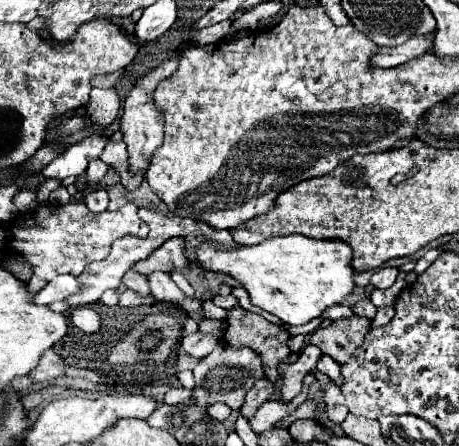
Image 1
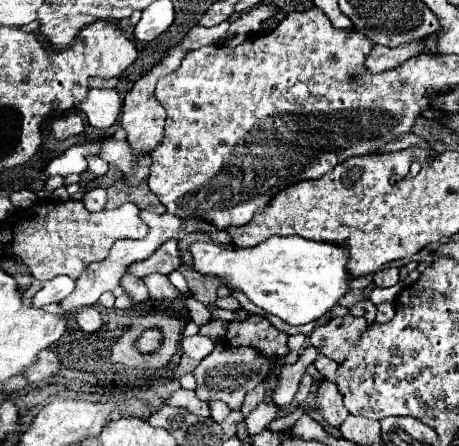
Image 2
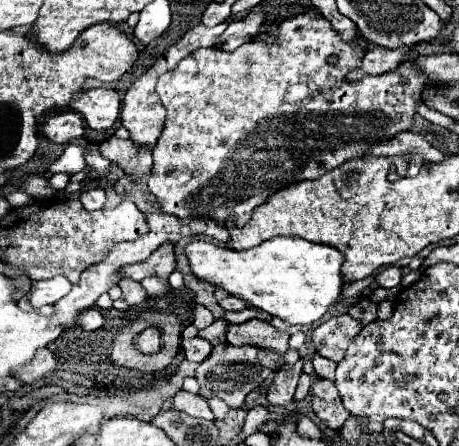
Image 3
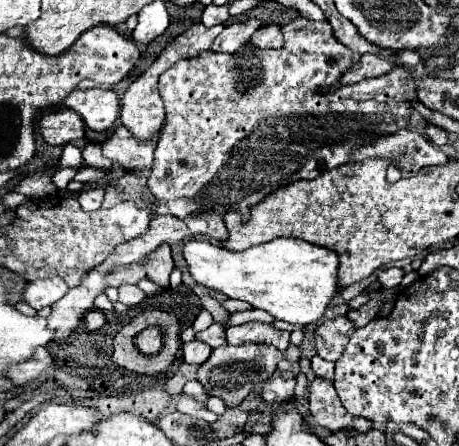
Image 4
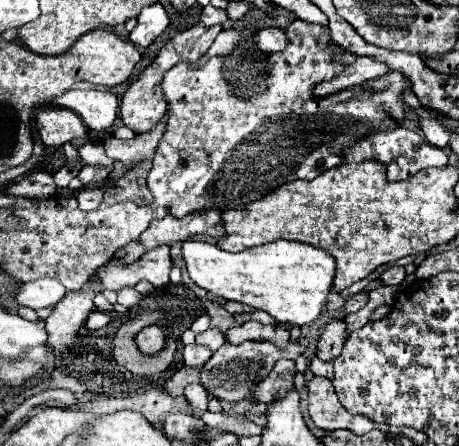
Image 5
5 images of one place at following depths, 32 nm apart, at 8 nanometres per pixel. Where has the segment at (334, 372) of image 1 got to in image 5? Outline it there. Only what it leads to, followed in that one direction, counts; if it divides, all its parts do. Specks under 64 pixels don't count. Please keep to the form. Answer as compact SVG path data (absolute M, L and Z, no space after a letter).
M312 358L310 364L308 364L308 370L314 374L314 376L324 376L328 380L332 380L332 362L324 362L320 358Z

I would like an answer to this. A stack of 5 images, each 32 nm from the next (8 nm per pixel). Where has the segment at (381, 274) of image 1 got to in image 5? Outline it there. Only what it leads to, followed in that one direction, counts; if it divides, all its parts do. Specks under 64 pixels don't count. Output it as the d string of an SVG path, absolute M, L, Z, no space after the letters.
M394 266L394 268L388 268L380 278L382 278L382 282L388 284L388 286L398 286L398 284L404 282L406 270L404 270L402 266Z

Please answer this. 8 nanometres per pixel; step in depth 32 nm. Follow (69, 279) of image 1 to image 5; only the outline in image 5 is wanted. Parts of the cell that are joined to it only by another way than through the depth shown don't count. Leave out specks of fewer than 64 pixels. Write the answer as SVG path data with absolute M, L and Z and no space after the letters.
M40 278L16 288L16 304L28 306L34 310L50 308L66 294L66 288L60 284L58 278Z

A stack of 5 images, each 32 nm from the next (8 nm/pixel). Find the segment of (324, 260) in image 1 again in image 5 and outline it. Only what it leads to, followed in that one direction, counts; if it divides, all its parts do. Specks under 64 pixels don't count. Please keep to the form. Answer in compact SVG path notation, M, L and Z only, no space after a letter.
M188 240L182 244L182 258L186 262L188 276L196 286L218 298L264 310L278 322L294 326L306 326L320 316L336 270L334 258L322 248L290 240L276 240L238 254L224 252L208 242Z

